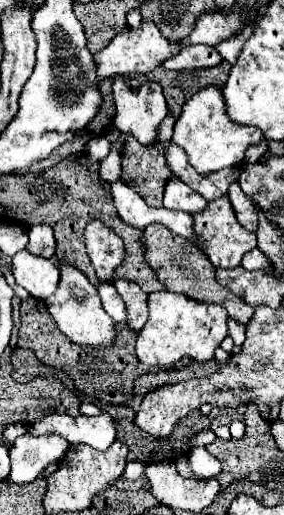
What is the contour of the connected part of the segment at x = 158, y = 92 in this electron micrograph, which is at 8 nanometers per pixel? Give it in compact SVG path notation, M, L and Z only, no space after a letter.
M114 76L112 92L116 104L114 126L124 134L132 132L138 142L150 144L168 112L160 84L146 80L142 86L130 88L124 76Z

